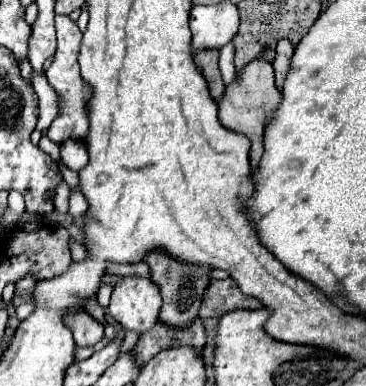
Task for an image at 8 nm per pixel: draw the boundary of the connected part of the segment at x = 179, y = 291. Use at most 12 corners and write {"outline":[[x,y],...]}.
{"outline":[[150,251],[144,263],[164,299],[160,319],[196,319],[212,267]]}

